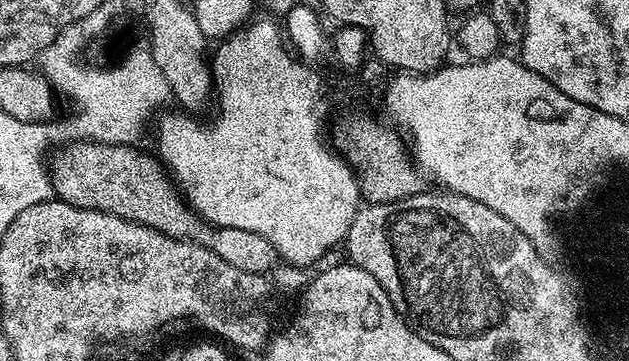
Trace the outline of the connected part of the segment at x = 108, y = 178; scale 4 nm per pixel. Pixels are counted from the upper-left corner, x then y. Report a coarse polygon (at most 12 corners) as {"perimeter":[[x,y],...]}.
{"perimeter":[[68,142],[54,196],[204,246],[247,274],[279,256],[264,236],[208,225],[134,146]]}

